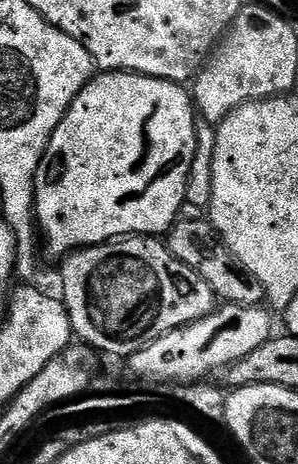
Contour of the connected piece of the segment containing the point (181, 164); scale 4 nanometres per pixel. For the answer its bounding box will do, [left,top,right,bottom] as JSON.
[35,70,197,260]

